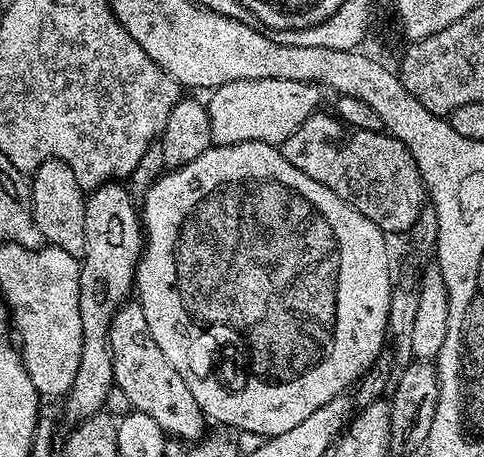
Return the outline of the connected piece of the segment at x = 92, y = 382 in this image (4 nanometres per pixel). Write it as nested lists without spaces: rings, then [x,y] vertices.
[[[124,183],[99,185],[87,194],[86,207],[86,247],[83,257],[79,258],[80,282],[78,283],[78,315],[82,315],[82,360],[78,363],[78,375],[63,398],[62,404],[72,419],[83,419],[101,412],[108,401],[108,392],[113,392],[112,352],[108,346],[110,323],[124,302],[133,296],[136,283],[136,268],[142,252],[142,219],[138,205],[134,202],[129,186]]]

